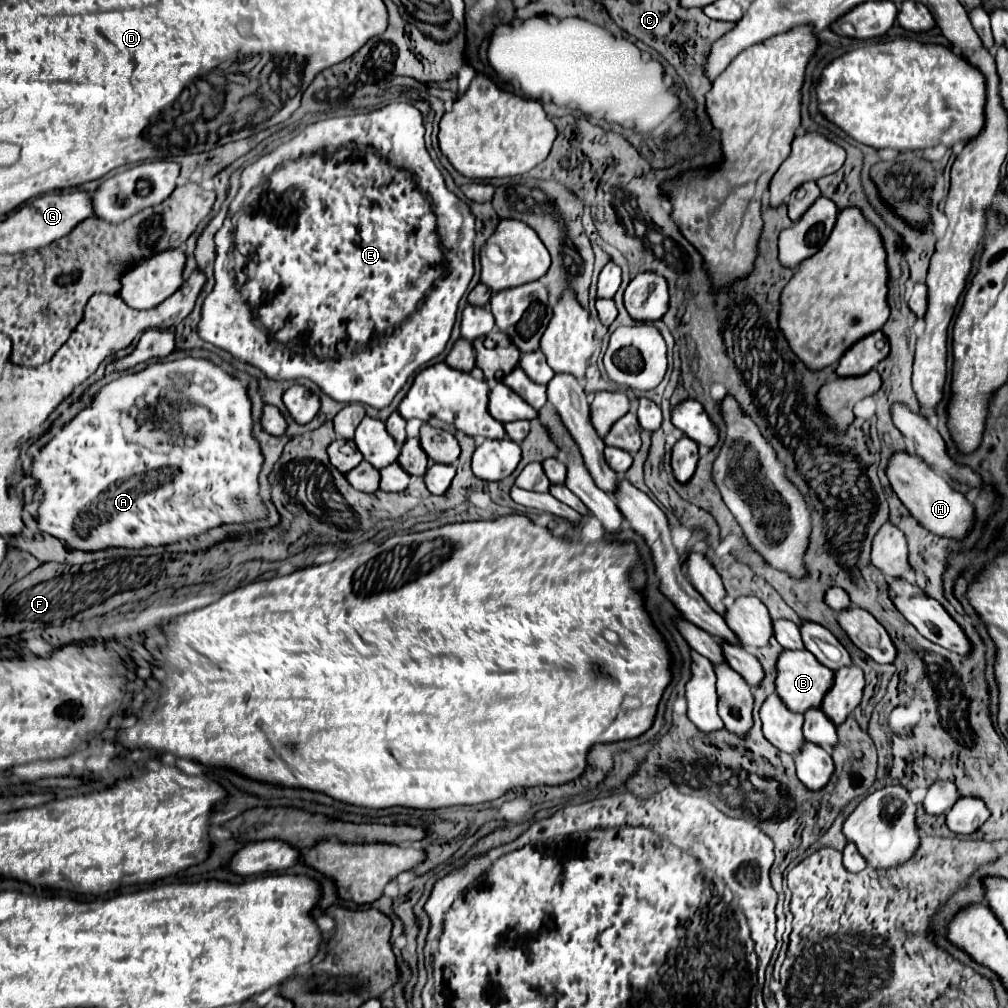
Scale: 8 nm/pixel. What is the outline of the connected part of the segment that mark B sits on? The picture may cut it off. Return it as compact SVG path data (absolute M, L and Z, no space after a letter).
M782 651L776 661L776 693L786 703L788 709L804 713L812 707L820 707L826 691L832 687L834 674L824 667L810 651Z

